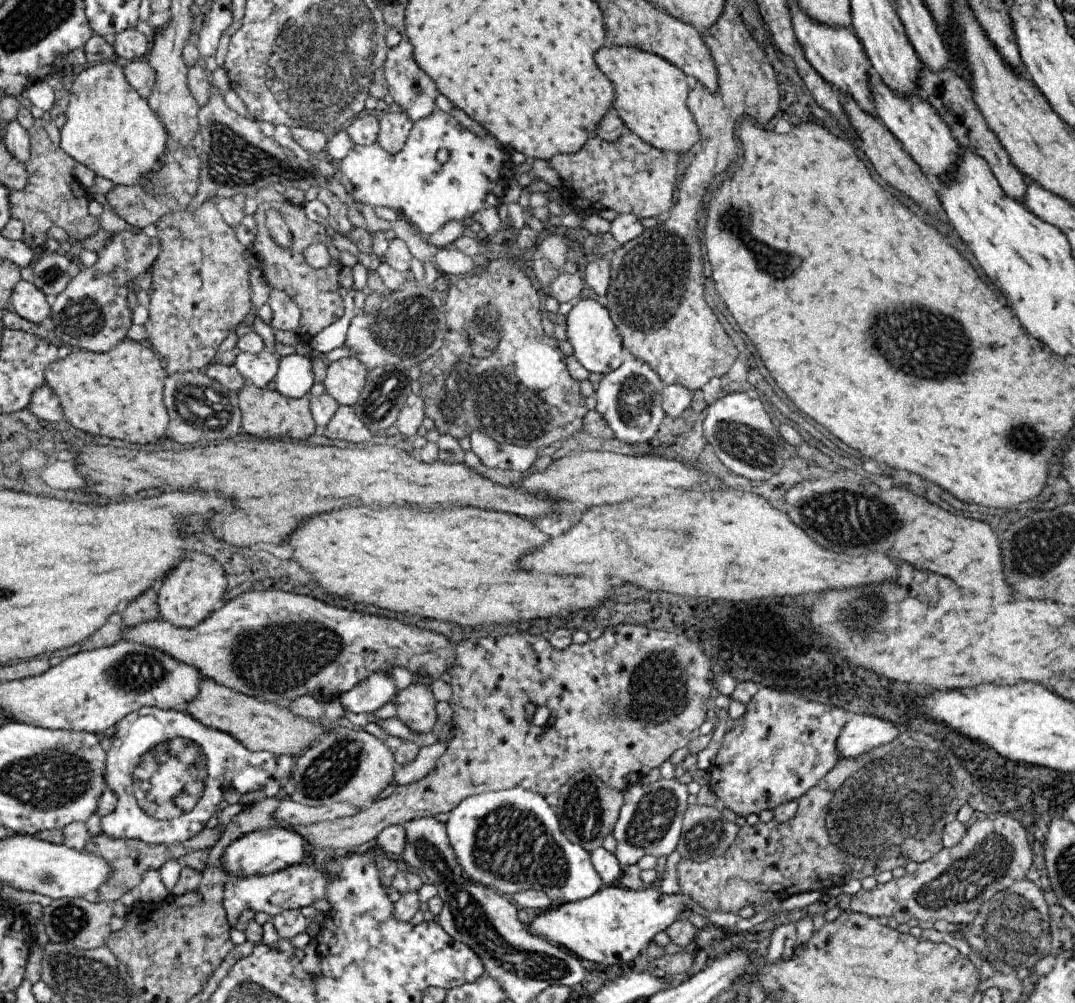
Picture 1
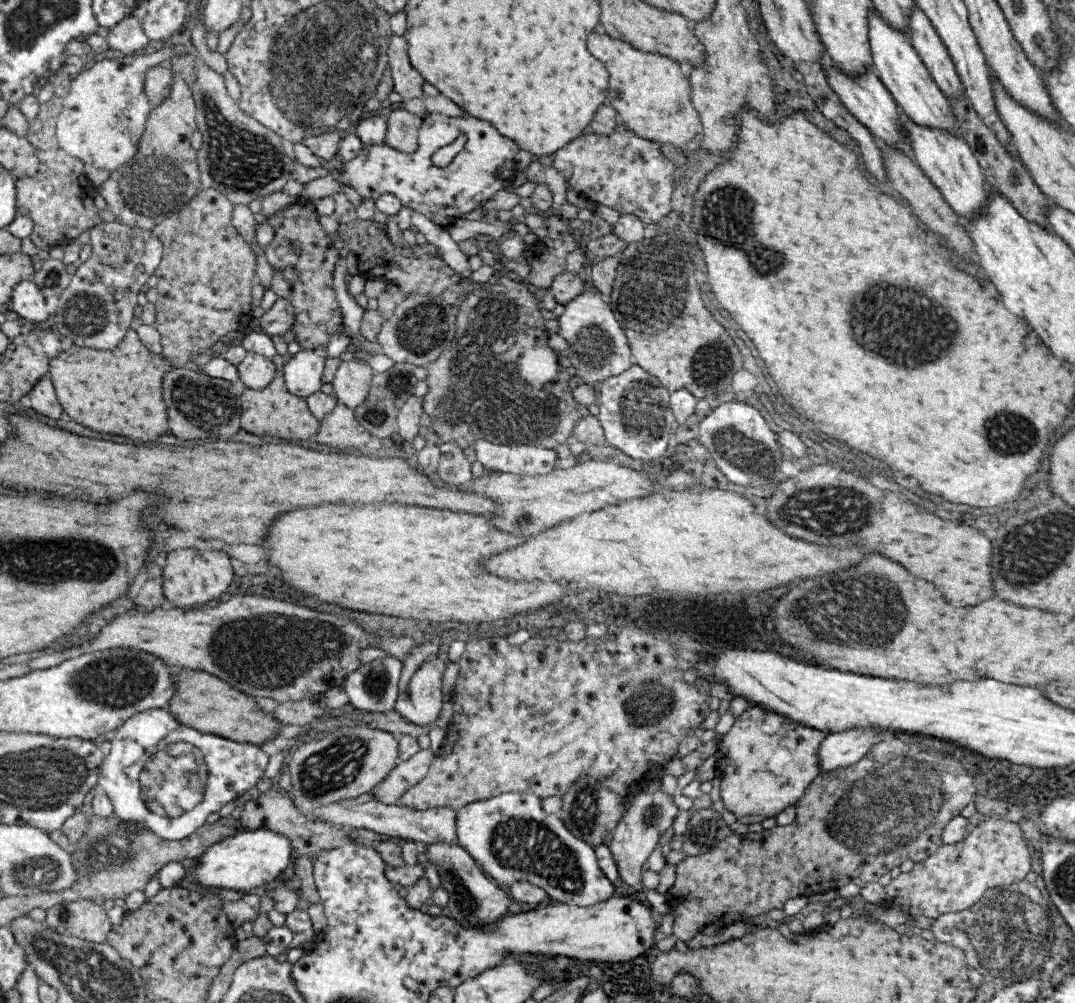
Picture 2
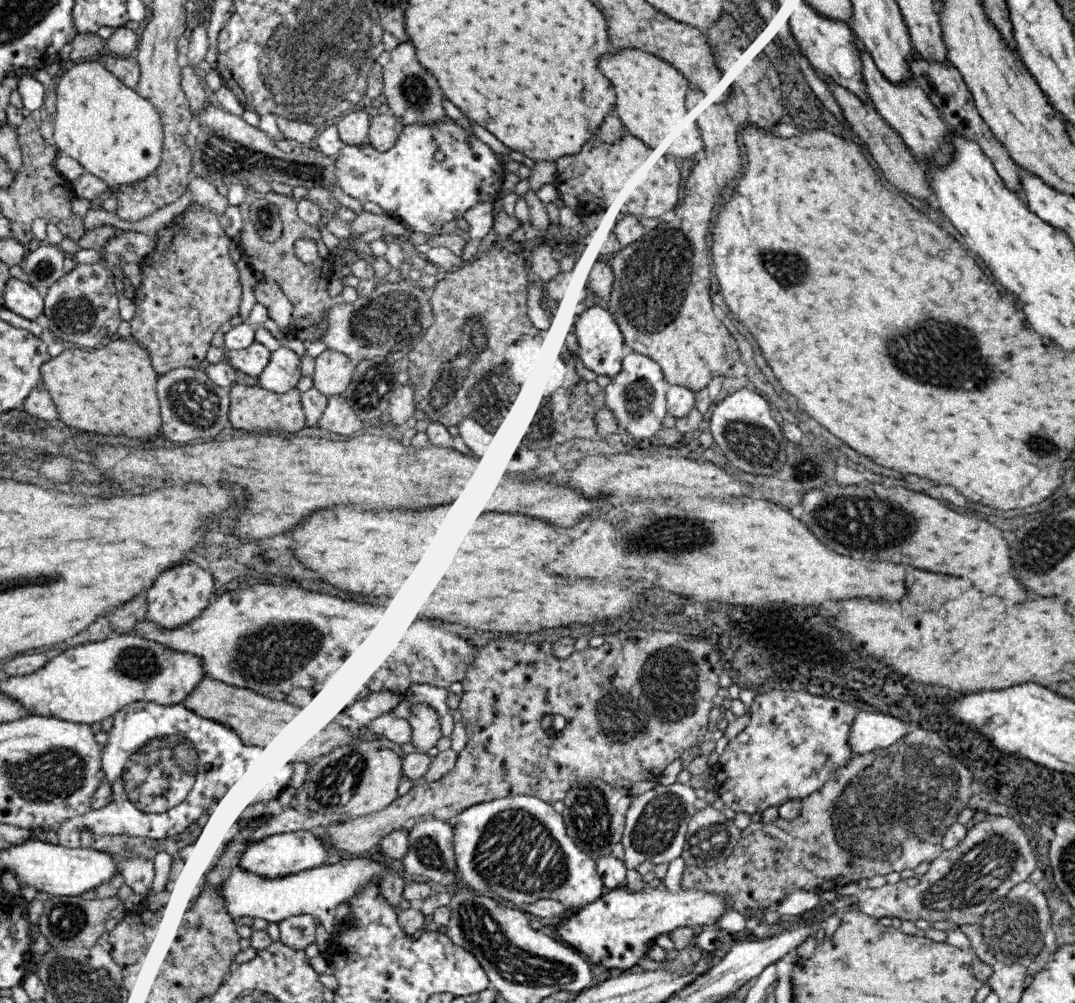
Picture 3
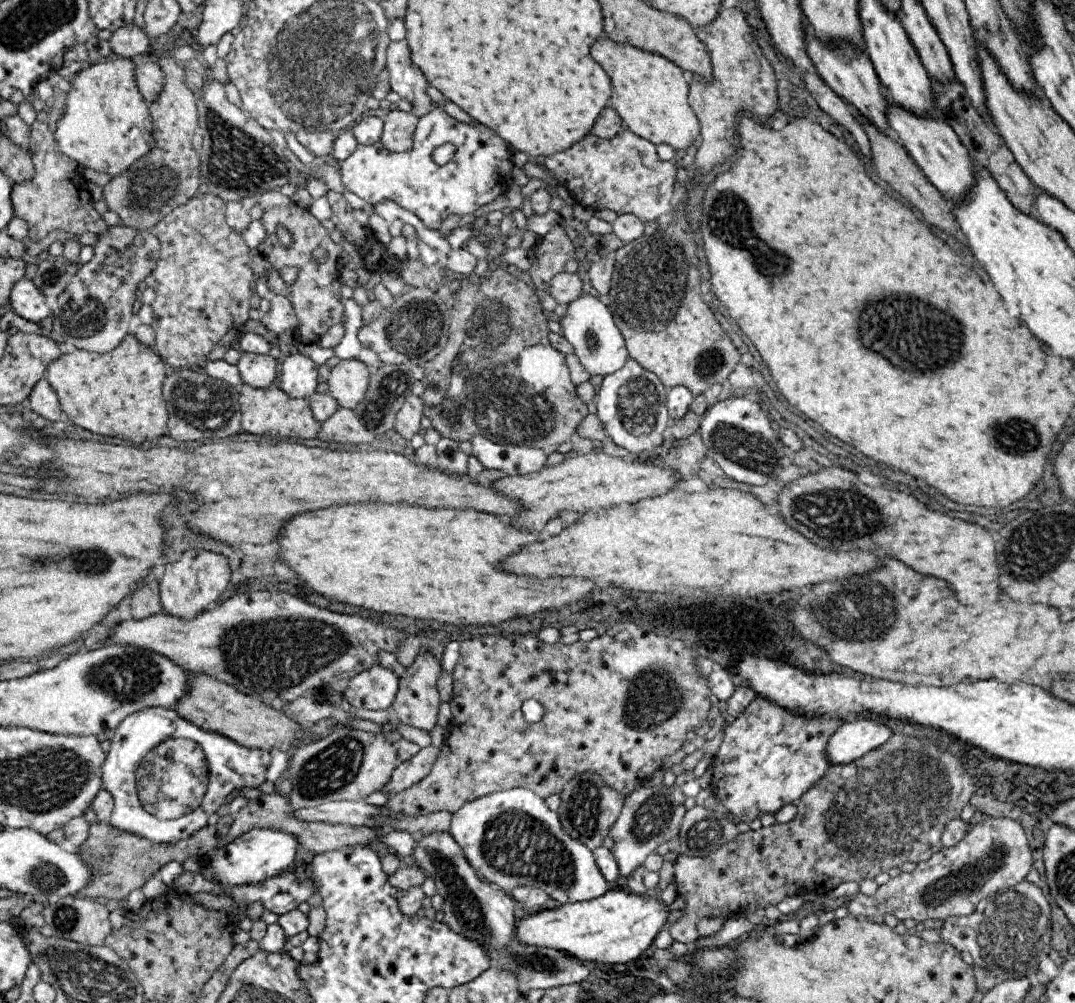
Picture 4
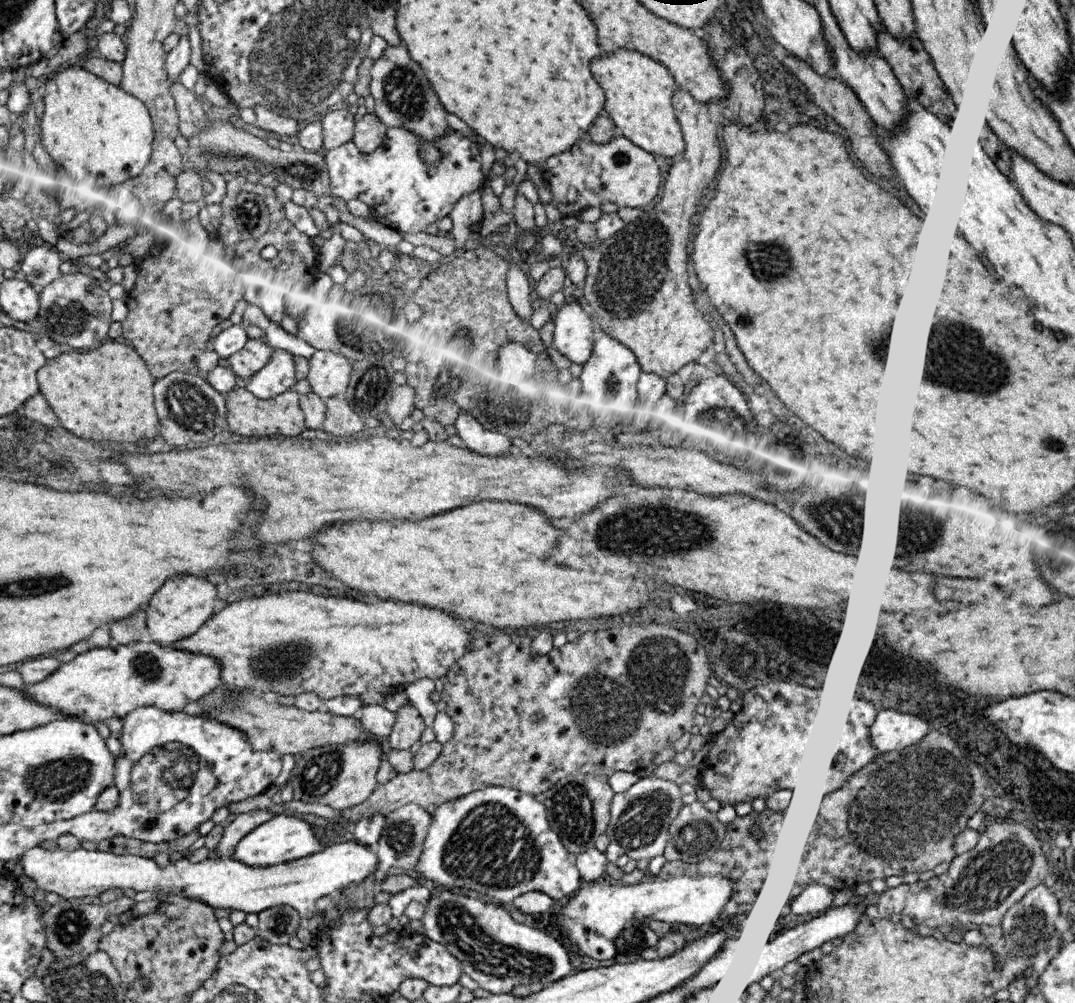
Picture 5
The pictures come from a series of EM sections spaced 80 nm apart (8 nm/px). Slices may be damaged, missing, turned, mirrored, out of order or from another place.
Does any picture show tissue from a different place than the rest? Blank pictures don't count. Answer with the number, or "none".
none

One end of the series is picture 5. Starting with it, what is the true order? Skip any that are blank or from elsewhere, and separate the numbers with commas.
5, 3, 1, 4, 2

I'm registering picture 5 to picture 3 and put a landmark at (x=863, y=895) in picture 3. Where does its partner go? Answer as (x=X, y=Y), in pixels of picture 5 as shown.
(x=875, y=897)

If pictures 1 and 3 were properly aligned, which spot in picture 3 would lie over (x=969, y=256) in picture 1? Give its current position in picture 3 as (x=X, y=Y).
(x=977, y=261)

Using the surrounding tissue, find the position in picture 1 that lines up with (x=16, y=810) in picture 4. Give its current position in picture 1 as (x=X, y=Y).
(x=16, y=810)

